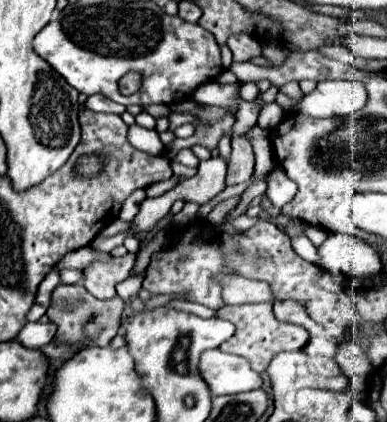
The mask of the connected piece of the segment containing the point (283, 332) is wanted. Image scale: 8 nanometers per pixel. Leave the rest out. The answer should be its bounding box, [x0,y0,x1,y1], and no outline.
[218,303,308,373]

